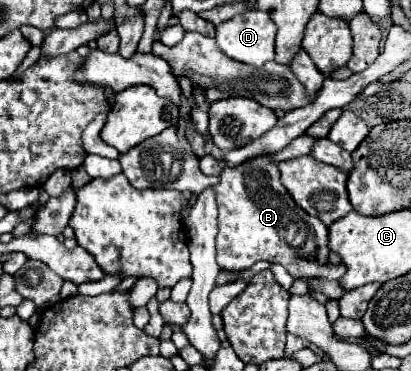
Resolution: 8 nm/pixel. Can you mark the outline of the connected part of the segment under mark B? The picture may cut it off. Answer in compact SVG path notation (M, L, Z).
M273 154L253 156L233 168L225 166L219 184L211 186L211 190L219 208L217 264L223 270L245 270L259 260L267 260L281 264L293 278L337 280L345 272L345 266L327 266L327 226L293 202L281 182L279 162L273 160Z

